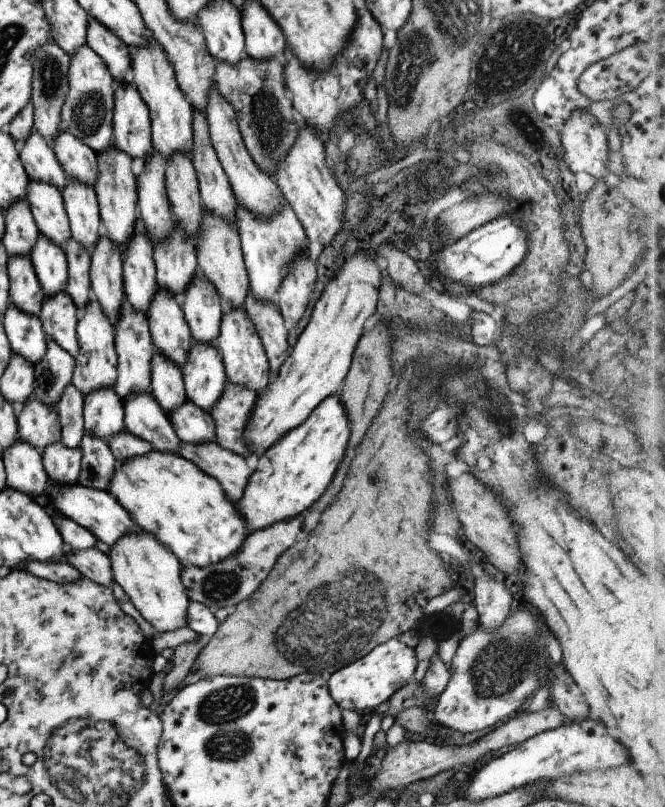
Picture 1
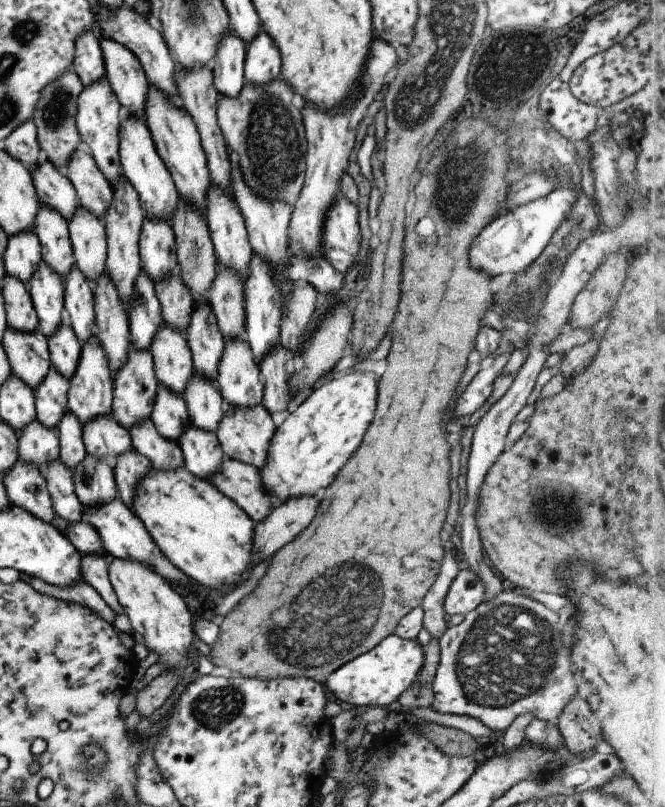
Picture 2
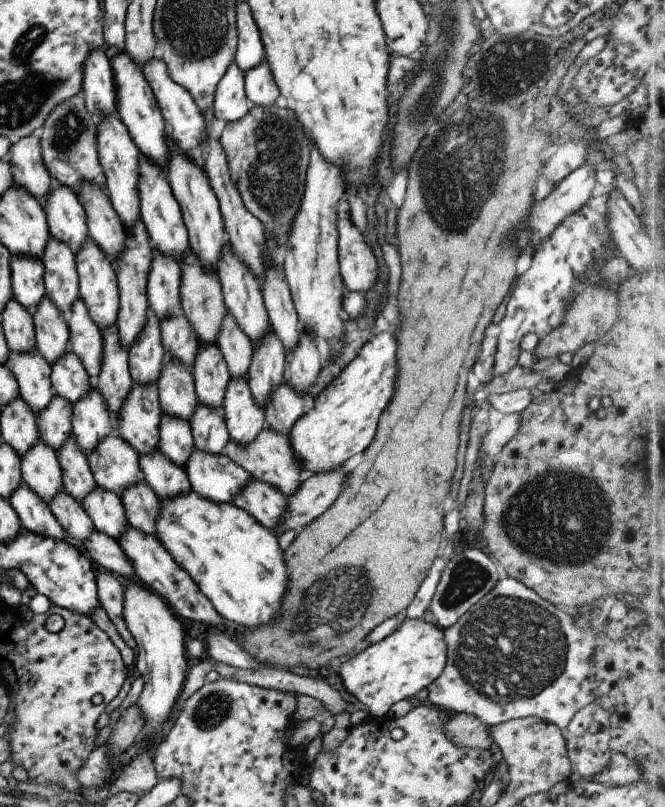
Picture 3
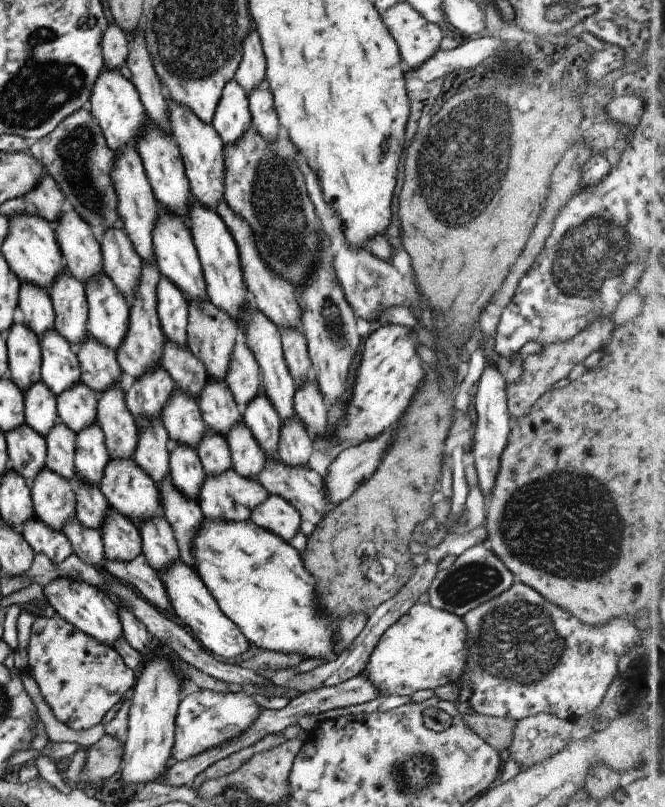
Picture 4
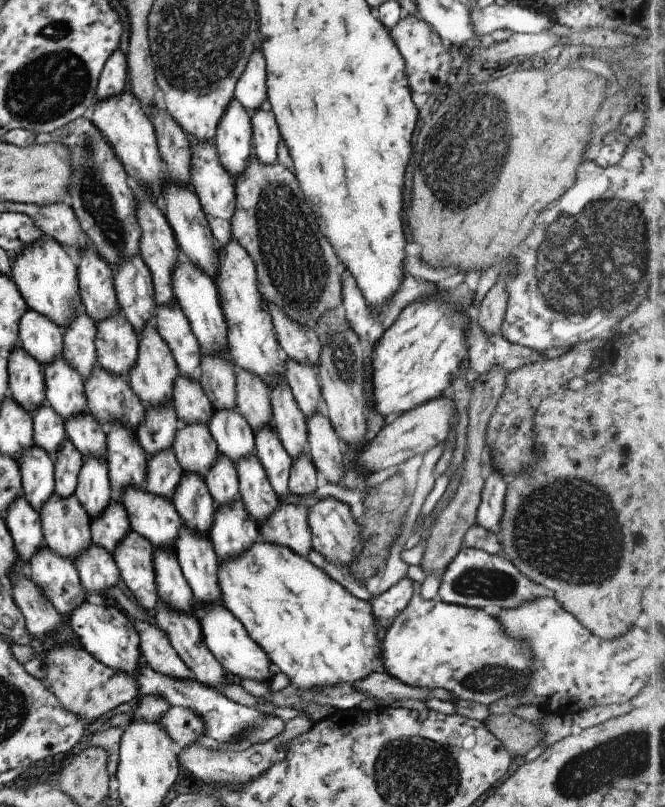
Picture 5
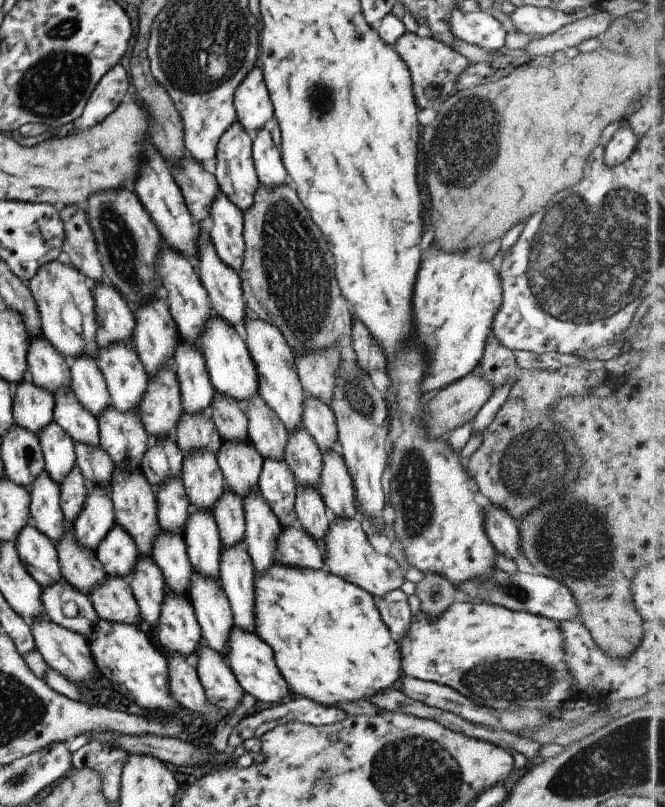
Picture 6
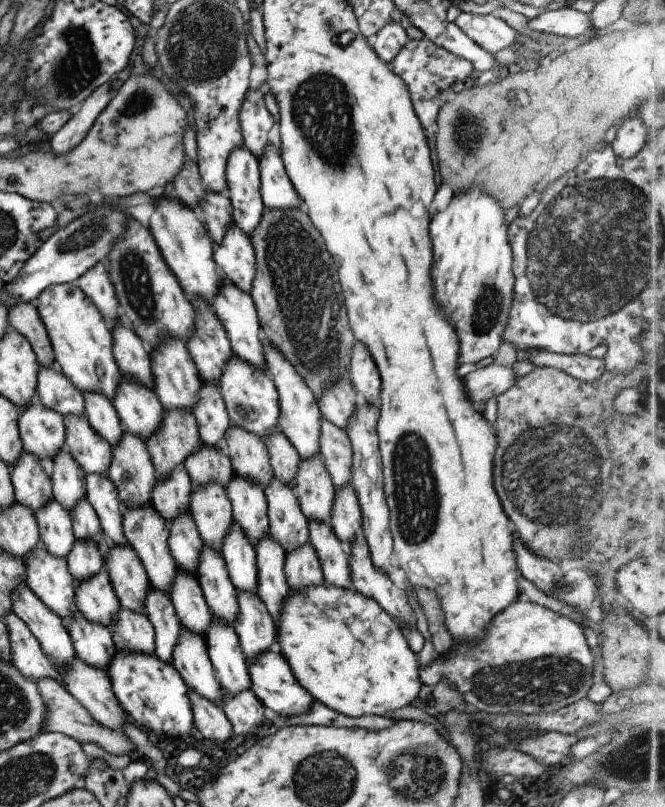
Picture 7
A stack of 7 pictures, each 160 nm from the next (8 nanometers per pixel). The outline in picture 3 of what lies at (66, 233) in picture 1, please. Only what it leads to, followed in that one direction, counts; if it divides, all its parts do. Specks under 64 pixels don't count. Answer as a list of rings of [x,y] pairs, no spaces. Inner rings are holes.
[[[49,235],[42,257],[44,294],[65,314],[79,297],[75,255],[68,244]]]

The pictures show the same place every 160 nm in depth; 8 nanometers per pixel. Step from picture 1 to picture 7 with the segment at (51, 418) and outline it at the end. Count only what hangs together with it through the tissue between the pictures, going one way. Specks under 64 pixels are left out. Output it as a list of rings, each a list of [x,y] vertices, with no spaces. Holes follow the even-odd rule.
[[[103,566],[97,574],[83,579],[80,583],[75,582],[74,601],[77,612],[87,621],[108,628],[111,617],[121,607],[113,591],[106,568]]]

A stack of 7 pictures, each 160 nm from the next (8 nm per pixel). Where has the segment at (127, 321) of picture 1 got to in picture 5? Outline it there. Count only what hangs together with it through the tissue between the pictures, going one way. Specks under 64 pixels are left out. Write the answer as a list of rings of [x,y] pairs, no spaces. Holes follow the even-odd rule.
[[[161,449],[146,459],[143,488],[171,501],[182,472],[173,451]]]

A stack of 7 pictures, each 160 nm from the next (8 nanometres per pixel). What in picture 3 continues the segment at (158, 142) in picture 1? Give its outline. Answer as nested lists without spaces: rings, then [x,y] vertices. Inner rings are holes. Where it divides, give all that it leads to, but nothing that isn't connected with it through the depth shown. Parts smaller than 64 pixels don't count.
[[[167,134],[167,138],[169,138],[169,144],[164,170],[186,226],[188,246],[193,249],[204,269],[215,273],[217,257],[223,243],[226,242],[217,197],[212,191],[200,163],[186,157],[186,154],[179,150],[178,146],[171,140],[169,134]]]

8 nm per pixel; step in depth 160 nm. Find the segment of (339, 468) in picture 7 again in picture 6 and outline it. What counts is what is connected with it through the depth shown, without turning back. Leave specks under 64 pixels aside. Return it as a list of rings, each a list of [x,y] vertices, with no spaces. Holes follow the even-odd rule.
[[[307,393],[304,394],[302,406],[301,426],[313,437],[313,440],[315,441],[317,448],[321,451],[321,454],[327,449],[333,449],[334,451],[338,450],[334,414],[329,406],[321,399],[315,398]]]

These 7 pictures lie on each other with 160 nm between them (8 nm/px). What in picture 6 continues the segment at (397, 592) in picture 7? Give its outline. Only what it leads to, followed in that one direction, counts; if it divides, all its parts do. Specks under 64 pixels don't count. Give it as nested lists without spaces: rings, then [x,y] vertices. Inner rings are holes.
[[[330,516],[320,548],[325,569],[329,573],[358,586],[374,599],[390,590],[399,589],[405,581],[405,571],[391,557],[375,552],[367,541],[363,523],[354,517]]]

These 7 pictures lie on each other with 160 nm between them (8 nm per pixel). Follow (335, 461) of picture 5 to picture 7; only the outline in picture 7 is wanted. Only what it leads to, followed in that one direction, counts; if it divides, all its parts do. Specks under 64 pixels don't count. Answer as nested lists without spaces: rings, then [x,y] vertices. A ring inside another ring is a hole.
[[[351,484],[334,486],[329,525],[345,548],[348,548],[361,521],[360,508]]]

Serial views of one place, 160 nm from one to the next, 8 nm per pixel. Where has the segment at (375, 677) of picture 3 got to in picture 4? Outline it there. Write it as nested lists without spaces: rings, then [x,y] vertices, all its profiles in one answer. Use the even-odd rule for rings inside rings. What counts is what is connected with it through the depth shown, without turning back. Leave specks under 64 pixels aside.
[[[415,604],[379,637],[359,675],[365,677],[374,686],[379,696],[384,694],[410,696],[416,690],[427,690],[427,688],[433,690],[437,686],[456,684],[464,665],[465,635],[462,618],[457,618],[444,610],[433,609],[429,604]]]

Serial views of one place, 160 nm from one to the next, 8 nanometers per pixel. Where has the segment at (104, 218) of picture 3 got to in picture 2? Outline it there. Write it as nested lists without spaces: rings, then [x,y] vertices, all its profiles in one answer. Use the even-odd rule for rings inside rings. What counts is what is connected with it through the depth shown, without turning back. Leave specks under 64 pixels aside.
[[[84,147],[75,149],[70,154],[63,173],[73,186],[78,204],[102,218],[111,202],[112,190],[89,151]]]

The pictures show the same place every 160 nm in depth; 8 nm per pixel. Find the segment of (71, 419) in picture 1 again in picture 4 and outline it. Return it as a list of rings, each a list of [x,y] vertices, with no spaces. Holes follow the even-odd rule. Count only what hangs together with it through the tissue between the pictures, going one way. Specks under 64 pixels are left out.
[[[77,481],[75,490],[72,490],[75,499],[74,516],[88,529],[98,530],[107,511],[111,510],[110,505],[105,500],[104,495],[101,494],[97,485]]]

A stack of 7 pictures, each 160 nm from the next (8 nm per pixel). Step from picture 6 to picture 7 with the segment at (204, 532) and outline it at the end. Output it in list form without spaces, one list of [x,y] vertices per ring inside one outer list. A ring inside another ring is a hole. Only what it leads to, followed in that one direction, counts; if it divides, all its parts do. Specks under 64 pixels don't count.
[[[203,544],[196,568],[197,582],[213,619],[228,625],[236,619],[236,588],[229,580],[221,553]]]

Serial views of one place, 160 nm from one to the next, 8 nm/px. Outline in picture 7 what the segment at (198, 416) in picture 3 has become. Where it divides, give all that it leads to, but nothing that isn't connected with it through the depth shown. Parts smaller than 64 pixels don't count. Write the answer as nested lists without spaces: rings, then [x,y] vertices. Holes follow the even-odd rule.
[[[233,521],[223,537],[220,553],[232,585],[256,594],[256,558],[250,540]]]

